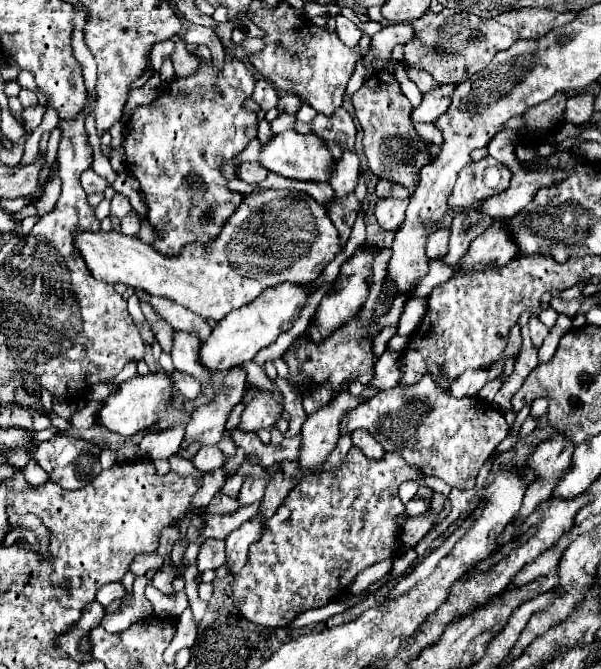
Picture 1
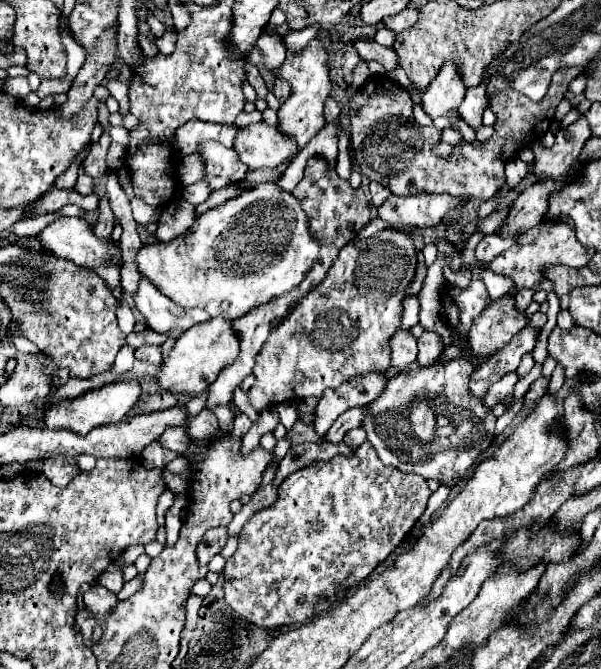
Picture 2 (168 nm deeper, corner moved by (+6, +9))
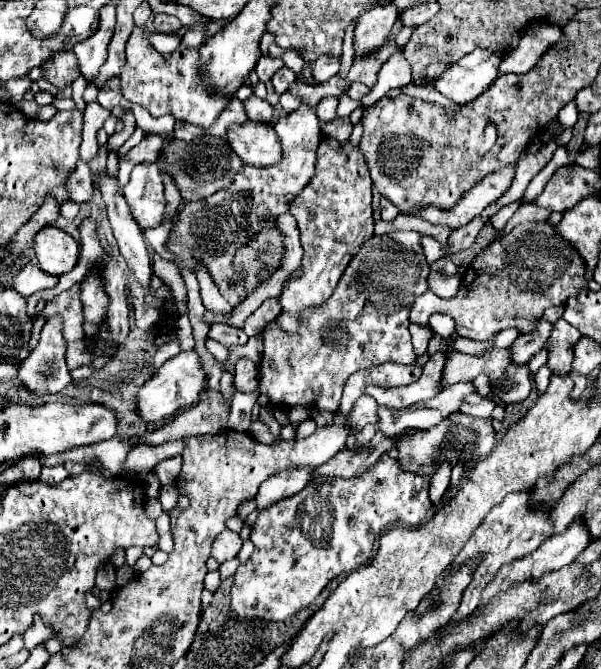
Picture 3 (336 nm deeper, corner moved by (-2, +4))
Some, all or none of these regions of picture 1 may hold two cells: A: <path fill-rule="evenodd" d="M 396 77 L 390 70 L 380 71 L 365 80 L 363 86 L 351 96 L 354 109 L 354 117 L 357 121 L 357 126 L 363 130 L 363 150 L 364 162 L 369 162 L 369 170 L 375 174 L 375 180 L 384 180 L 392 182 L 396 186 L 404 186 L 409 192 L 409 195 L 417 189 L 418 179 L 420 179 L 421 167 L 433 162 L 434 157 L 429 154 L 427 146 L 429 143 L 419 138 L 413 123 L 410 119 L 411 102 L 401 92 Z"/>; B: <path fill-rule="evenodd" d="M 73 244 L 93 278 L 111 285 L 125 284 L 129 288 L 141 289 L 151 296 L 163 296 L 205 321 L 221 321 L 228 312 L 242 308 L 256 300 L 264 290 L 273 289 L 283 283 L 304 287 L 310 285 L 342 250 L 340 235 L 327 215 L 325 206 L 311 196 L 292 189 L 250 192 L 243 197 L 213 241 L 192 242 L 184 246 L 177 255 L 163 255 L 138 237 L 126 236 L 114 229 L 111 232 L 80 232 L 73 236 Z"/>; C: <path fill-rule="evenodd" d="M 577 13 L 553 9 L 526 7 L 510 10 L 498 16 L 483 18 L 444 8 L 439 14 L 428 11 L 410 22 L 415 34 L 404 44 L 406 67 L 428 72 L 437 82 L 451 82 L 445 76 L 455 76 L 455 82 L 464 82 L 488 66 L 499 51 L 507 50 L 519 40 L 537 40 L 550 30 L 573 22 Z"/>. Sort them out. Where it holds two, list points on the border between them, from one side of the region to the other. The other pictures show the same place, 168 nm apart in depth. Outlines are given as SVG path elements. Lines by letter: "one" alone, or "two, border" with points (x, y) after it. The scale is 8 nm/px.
A: one
B: one
C: one

